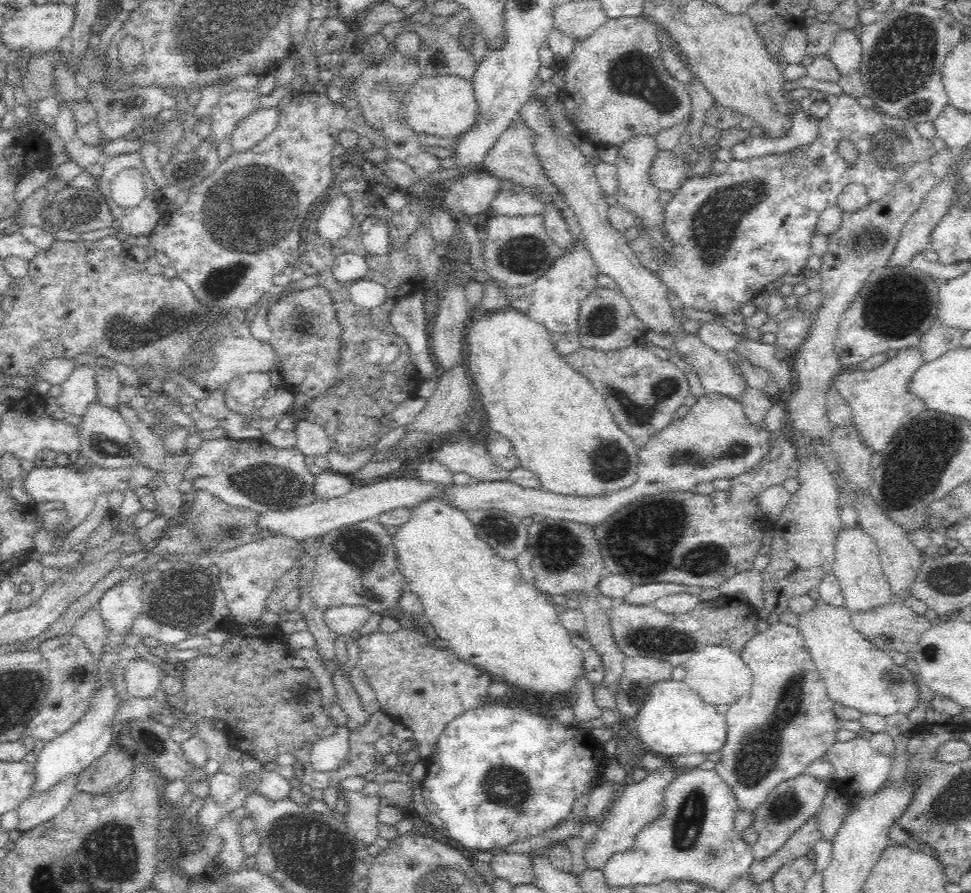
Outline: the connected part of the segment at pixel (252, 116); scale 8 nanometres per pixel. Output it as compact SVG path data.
M258 108L243 118L234 128L230 139L231 153L254 148L276 128L278 108Z

